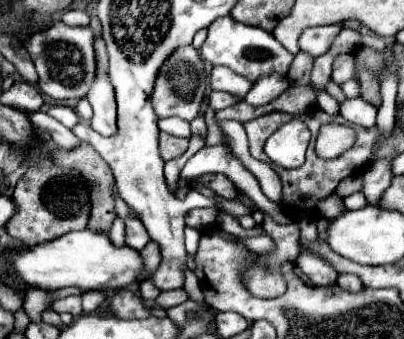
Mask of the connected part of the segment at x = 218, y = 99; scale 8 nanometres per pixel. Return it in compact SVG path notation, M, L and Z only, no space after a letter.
M212 91L209 97L209 105L214 111L230 107L237 102L231 94L221 91Z

